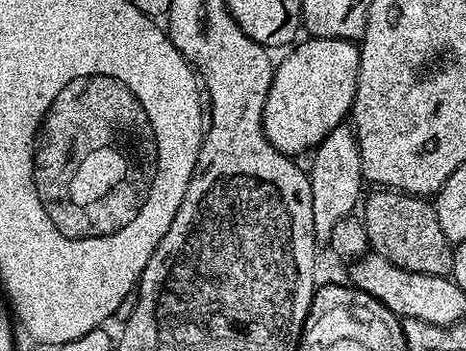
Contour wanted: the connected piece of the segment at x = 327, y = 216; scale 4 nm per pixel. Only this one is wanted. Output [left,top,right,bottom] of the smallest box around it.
[309,124,364,244]

